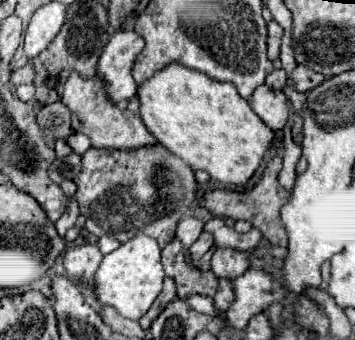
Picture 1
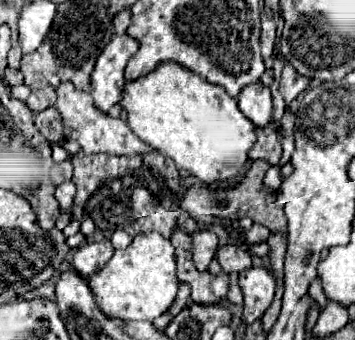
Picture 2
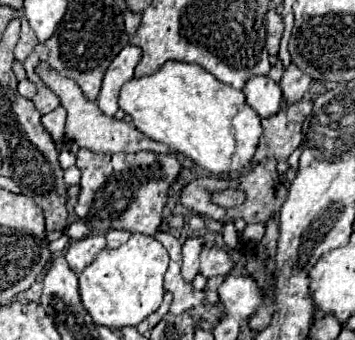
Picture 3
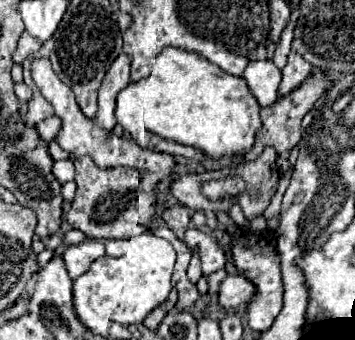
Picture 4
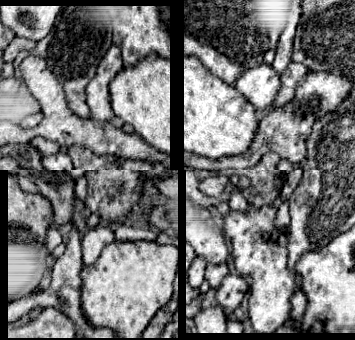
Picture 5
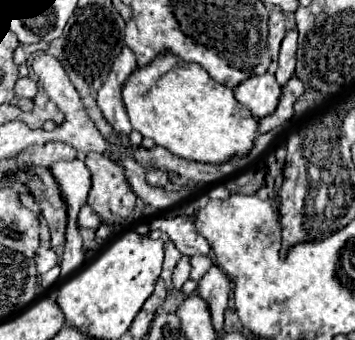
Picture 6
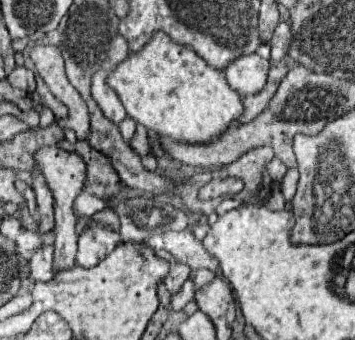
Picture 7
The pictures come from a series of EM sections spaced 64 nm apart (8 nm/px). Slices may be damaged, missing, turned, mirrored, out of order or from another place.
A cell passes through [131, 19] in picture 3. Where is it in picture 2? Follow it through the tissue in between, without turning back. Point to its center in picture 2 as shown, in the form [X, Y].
[122, 22]

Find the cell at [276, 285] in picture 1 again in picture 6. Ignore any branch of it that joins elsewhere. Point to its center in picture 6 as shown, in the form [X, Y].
[215, 289]

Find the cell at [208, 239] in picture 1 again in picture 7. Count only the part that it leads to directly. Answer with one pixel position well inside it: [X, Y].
[180, 301]

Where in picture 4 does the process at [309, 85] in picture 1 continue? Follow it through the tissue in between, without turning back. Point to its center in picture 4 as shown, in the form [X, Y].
[296, 72]

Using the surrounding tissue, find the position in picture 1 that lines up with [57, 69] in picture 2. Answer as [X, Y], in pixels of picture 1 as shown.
[63, 66]

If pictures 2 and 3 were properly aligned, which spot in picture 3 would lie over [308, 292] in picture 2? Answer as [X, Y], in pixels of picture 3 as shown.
[304, 295]

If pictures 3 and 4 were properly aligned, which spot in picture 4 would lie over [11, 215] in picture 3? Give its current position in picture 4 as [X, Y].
[2, 221]

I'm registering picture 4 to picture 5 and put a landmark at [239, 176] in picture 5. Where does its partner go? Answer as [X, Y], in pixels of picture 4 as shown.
[235, 175]

